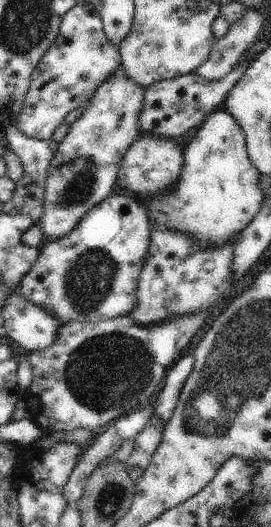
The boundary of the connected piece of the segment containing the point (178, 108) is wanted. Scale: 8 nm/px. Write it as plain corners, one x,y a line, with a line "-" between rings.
254,59
242,60
226,77
219,80
205,80
195,71
191,71
174,79
158,80
148,86
143,99
143,108
139,115
142,134
176,140
180,135
199,127
213,111
222,109
225,98
244,75
252,61

